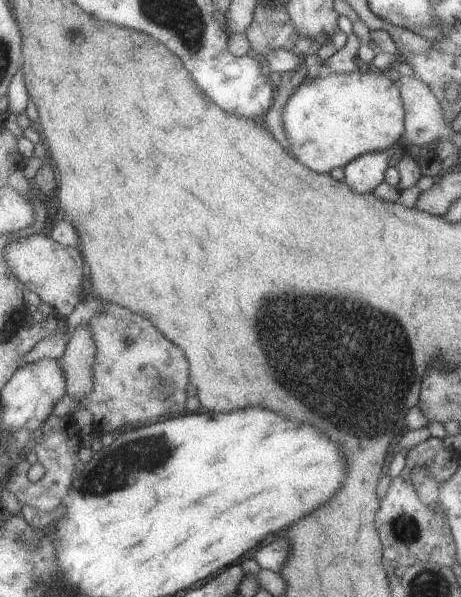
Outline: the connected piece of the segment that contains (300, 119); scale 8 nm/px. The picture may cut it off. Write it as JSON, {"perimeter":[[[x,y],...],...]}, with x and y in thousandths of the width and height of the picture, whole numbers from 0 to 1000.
{"perimeter":[[[805,119],[701,121],[681,136],[664,134],[625,168],[614,213],[636,261],[690,290],[716,290],[796,256],[844,253],[876,219],[861,139]]]}

